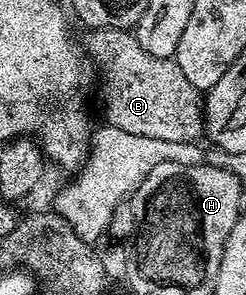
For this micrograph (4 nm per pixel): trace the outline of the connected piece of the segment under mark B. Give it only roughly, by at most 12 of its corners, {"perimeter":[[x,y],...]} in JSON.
{"perimeter":[[90,28],[109,125],[197,143],[203,95],[137,33]]}

